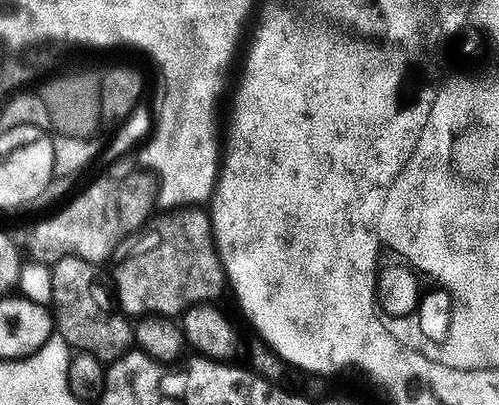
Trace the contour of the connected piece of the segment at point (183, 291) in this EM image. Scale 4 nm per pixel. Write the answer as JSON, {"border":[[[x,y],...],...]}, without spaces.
{"border":[[[174,209],[169,213],[164,213],[161,219],[159,219],[159,217],[153,218],[151,222],[141,227],[139,231],[135,231],[133,235],[122,240],[116,252],[112,254],[110,266],[112,266],[112,279],[110,275],[110,283],[114,288],[117,304],[120,310],[129,317],[143,317],[146,315],[180,317],[183,316],[189,307],[192,307],[196,303],[206,303],[215,300],[217,298],[215,295],[218,294],[220,290],[225,290],[226,287],[226,276],[224,266],[220,260],[220,250],[216,248],[216,236],[212,233],[212,217],[211,214],[204,209]]]}

